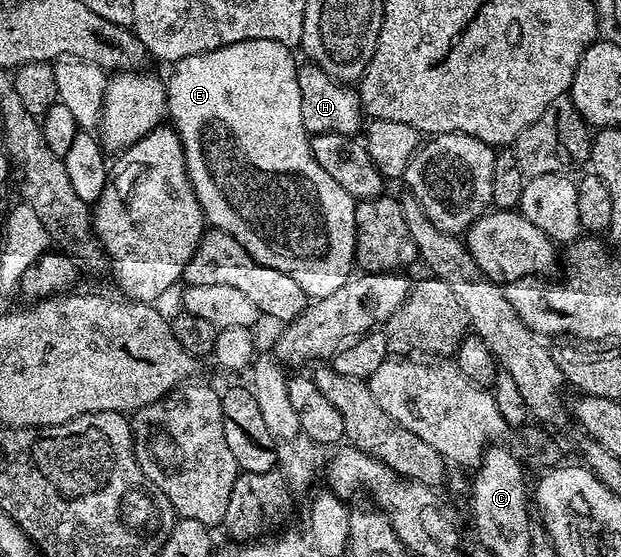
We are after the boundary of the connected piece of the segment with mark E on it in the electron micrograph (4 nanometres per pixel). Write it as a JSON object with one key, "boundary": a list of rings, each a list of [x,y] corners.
{"boundary":[[[243,41],[209,51],[205,55],[192,55],[186,59],[180,59],[172,68],[173,76],[167,79],[167,119],[173,130],[176,131],[178,138],[181,139],[181,148],[185,154],[185,168],[208,226],[225,231],[231,237],[235,237],[235,241],[239,241],[239,245],[243,245],[243,249],[247,249],[247,253],[251,253],[251,257],[255,257],[255,261],[290,275],[299,285],[299,289],[303,289],[310,300],[316,301],[331,297],[331,293],[335,293],[342,285],[350,282],[351,276],[354,274],[357,203],[351,197],[351,193],[347,193],[347,189],[342,189],[328,173],[323,173],[319,161],[315,161],[315,157],[311,153],[310,136],[303,125],[303,113],[301,112],[299,81],[297,80],[299,63],[293,60],[293,54],[294,52],[290,48],[275,41]]]}

